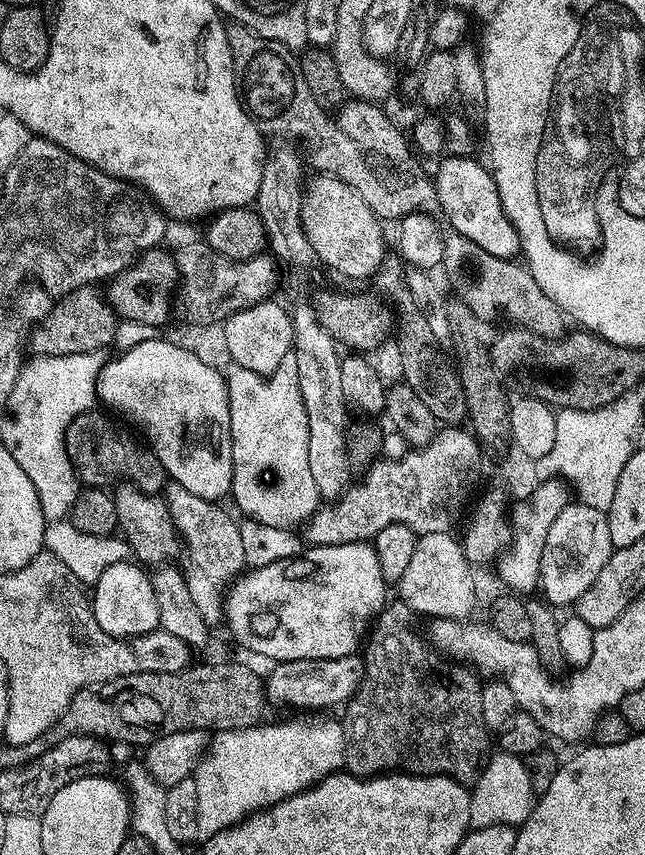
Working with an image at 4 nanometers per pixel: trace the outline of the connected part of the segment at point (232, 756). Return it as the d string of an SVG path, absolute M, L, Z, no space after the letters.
M288 720L285 724L267 724L261 722L255 728L231 728L228 732L217 732L211 737L206 751L200 757L199 764L196 765L194 779L198 786L198 830L200 836L207 838L218 834L222 830L234 827L241 820L251 816L253 812L260 811L261 808L269 808L271 804L282 802L294 794L298 794L303 788L308 788L312 784L317 784L324 776L330 776L334 772L339 772L344 768L344 725L337 720Z

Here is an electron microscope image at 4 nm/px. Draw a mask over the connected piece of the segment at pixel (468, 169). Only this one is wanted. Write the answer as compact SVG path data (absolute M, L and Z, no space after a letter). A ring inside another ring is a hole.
M448 156L434 172L436 196L440 200L440 212L449 220L451 231L462 234L474 246L486 250L496 260L505 262L521 255L518 230L510 222L498 194L496 179L491 171L471 156Z

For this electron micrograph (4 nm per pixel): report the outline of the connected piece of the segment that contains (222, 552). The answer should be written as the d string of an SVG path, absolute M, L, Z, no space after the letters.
M169 483L162 499L168 505L186 556L188 552L188 565L182 568L182 575L186 586L190 586L190 598L194 598L194 606L198 606L198 614L202 614L205 622L216 626L224 620L224 597L228 589L246 568L240 525L235 519L232 521L231 511L228 513L220 509L219 503L198 498L177 484Z

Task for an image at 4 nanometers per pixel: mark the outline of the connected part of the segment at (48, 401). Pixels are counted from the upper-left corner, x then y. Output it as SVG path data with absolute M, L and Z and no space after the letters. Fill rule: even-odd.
M103 351L87 352L86 354L74 354L70 356L40 356L33 362L32 368L25 367L21 371L18 382L8 399L8 407L4 420L4 436L2 442L14 454L14 462L26 472L26 478L34 484L34 490L38 492L38 502L42 506L42 514L45 521L51 522L44 529L44 548L51 556L56 556L58 562L66 564L66 570L75 580L79 580L85 586L94 586L98 578L102 578L104 571L115 564L123 565L124 559L129 559L130 549L127 542L119 535L95 536L94 534L82 534L71 521L65 517L71 513L76 497L82 491L82 485L72 467L72 460L64 445L64 435L74 422L84 412L89 411L97 403L96 379L106 363Z

